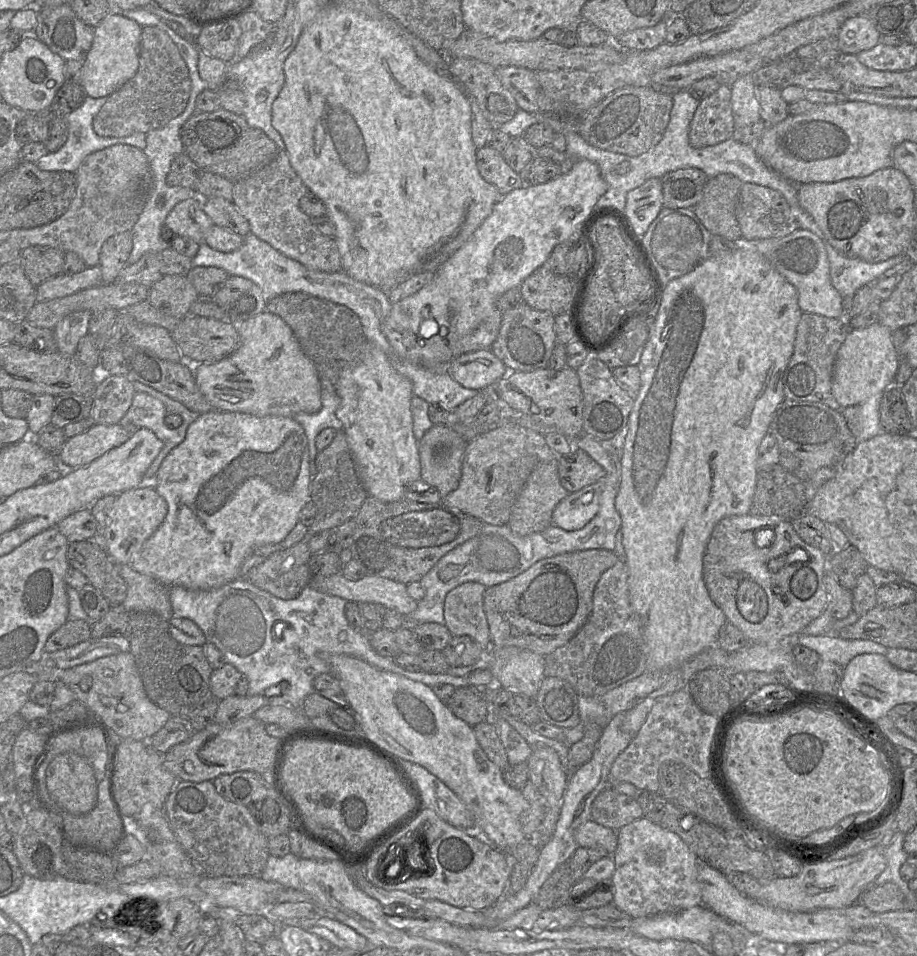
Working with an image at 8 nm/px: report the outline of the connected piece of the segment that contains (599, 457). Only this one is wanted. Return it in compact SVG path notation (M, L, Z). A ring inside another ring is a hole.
M583 433L572 441L574 448L586 452L605 470L605 486L594 518L579 530L566 531L552 524L543 531L526 536L514 534L507 524L485 523L476 536L449 551L423 576L419 581L425 591L423 599L410 615L402 616L410 616L421 623L444 625L445 597L465 582L478 582L488 588L514 578L543 558L586 549L614 550L616 534L621 528L621 517L615 506L621 480L621 461L615 458L617 454L609 454L593 436Z

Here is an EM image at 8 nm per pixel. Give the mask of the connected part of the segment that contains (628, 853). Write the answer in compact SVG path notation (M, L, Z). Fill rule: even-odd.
M641 817L618 831L618 844L612 858L615 865L611 877L613 904L632 918L677 912L702 905L698 881L698 858L675 833Z

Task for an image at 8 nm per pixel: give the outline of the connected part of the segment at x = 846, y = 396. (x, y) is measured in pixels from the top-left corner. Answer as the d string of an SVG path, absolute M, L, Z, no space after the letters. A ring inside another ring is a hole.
M876 322L863 329L850 329L837 353L832 380L832 393L841 407L867 402L894 385L900 356L892 342L892 331Z

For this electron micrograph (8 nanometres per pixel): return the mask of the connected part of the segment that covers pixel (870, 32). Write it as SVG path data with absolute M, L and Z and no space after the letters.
M858 15L847 19L841 26L837 43L842 54L854 54L872 49L880 42L880 34L873 23Z

